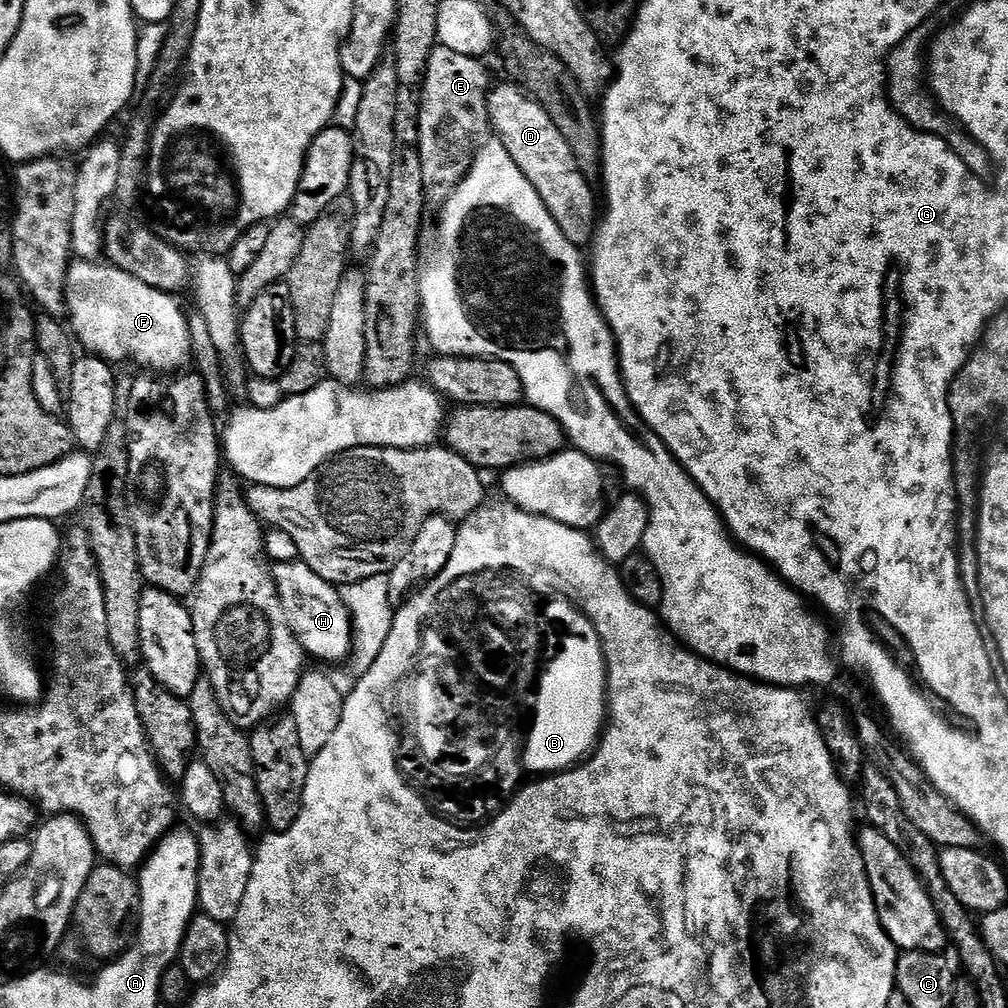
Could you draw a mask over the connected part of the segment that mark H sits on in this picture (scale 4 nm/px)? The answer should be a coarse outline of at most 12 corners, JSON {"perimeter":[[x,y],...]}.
{"perimeter":[[276,564],[292,633],[309,657],[353,655],[341,589],[309,564]]}

